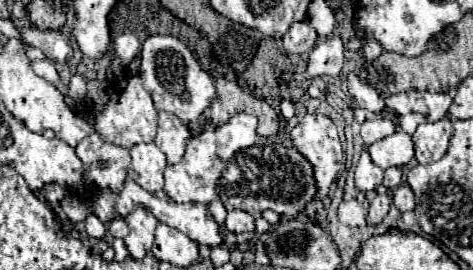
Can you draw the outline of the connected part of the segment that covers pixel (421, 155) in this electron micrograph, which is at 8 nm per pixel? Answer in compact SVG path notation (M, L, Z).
M448 117L434 123L418 125L416 133L412 135L418 163L424 165L438 161L448 151L450 135L452 135L452 121Z

